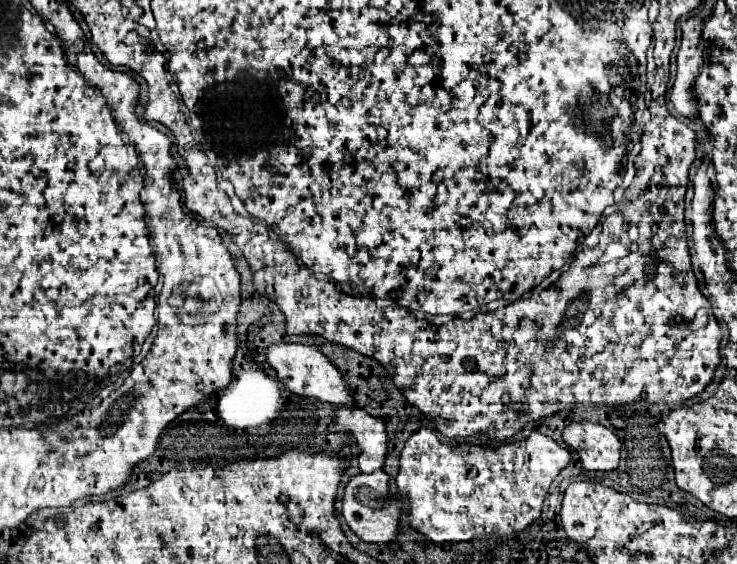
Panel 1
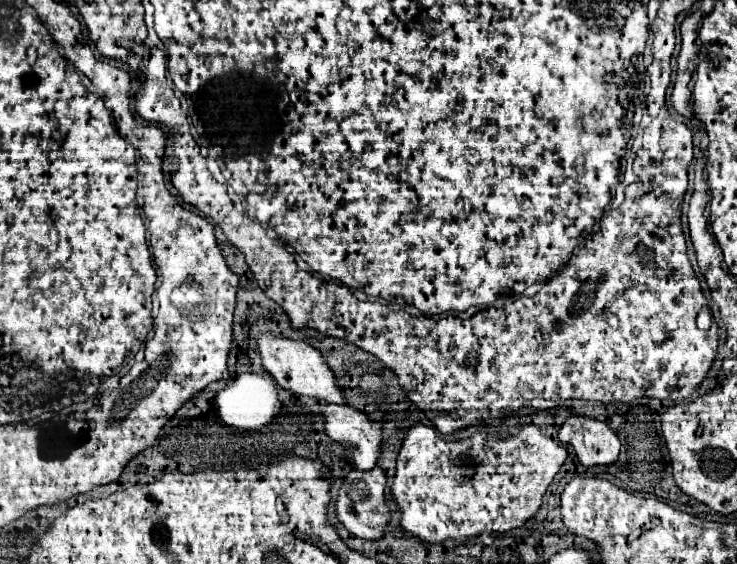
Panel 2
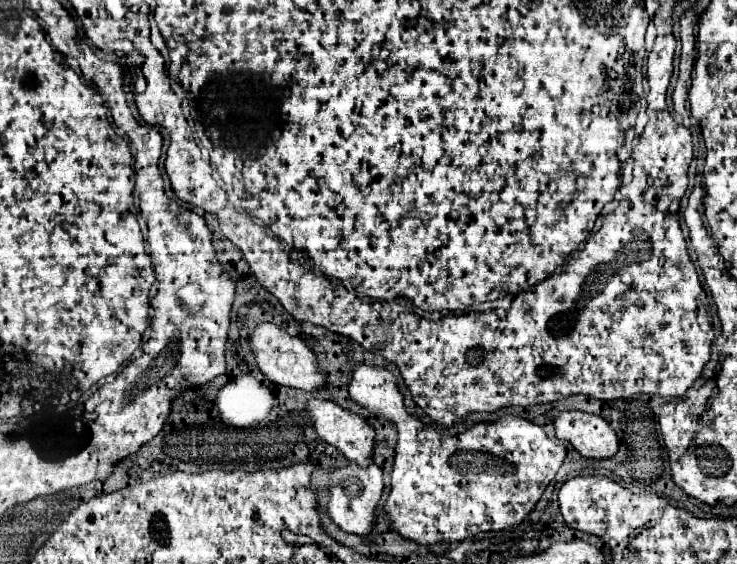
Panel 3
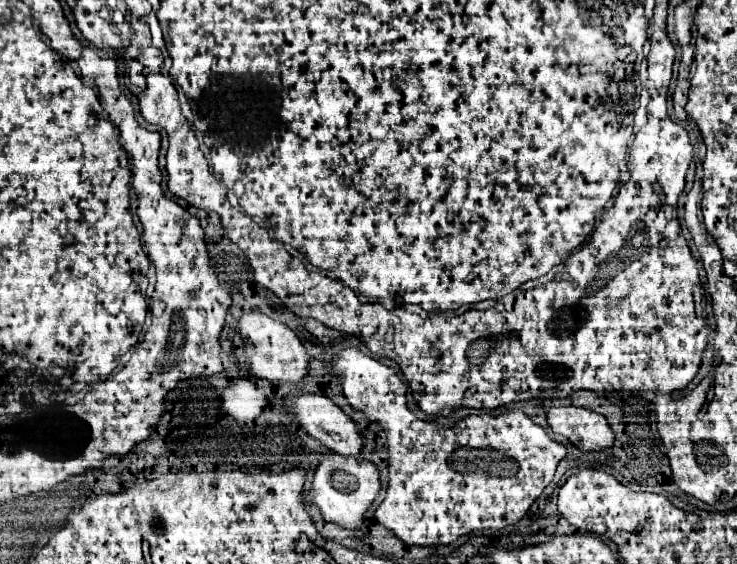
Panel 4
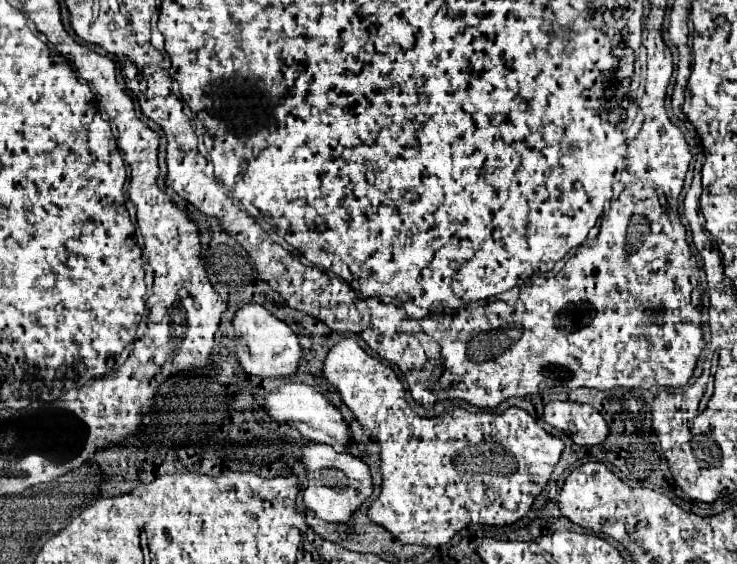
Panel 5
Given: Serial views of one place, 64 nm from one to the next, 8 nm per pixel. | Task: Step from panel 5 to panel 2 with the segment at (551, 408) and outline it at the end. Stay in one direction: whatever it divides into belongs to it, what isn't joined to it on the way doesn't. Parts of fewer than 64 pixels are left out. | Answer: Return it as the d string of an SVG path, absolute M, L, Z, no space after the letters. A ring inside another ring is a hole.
M568 416L558 432L560 442L574 448L584 466L614 464L620 452L618 436L600 420L590 416Z

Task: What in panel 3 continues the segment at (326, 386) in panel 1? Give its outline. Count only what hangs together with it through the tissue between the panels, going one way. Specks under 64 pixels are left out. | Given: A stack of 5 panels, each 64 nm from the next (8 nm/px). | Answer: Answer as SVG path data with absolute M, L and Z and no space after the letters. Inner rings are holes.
M272 322L256 324L256 328L250 336L250 352L256 358L258 370L274 384L302 388L302 390L314 390L314 388L324 386L324 382L326 382L326 376L316 366L314 352L298 336L290 336L284 328L276 326Z

